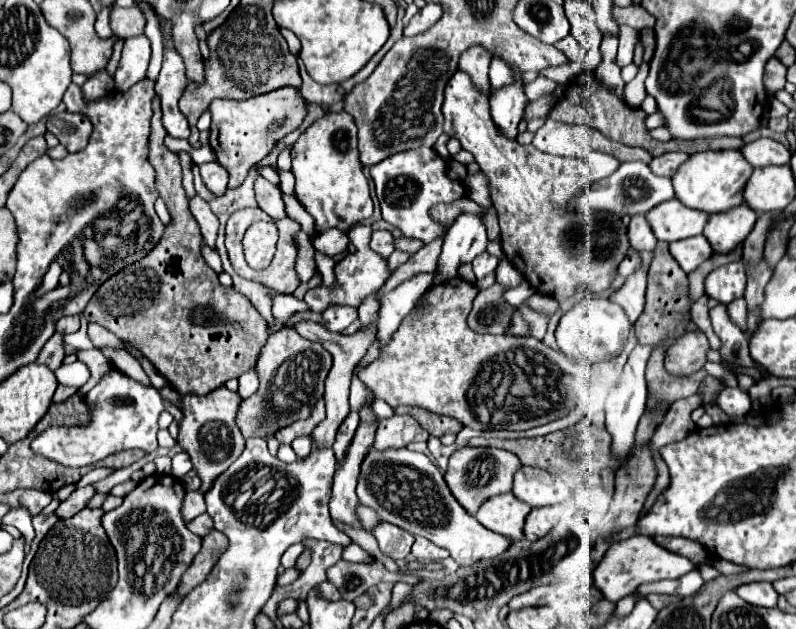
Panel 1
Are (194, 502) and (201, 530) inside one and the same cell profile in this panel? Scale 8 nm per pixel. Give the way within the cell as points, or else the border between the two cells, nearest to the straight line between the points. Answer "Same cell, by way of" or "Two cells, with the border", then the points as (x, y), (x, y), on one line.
Two cells, with the border (187, 523), (192, 523), (192, 520), (195, 520), (198, 516), (207, 513)

